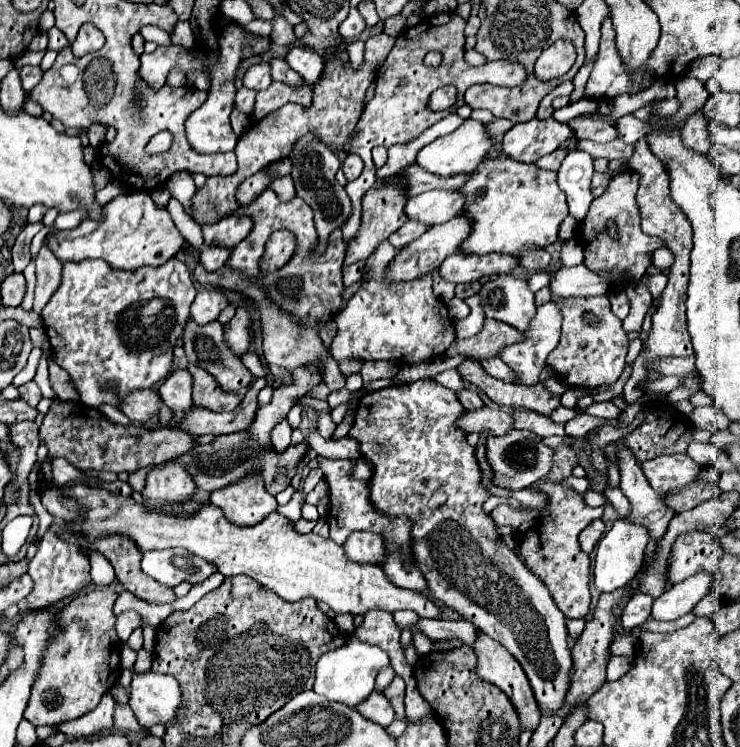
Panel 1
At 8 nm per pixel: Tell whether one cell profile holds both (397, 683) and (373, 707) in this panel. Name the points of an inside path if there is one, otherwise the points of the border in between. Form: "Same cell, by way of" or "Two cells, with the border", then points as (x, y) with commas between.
Two cells, with the border (383, 692), (385, 694), (385, 697), (387, 697), (388, 702), (391, 702), (392, 710), (395, 710), (396, 719)

